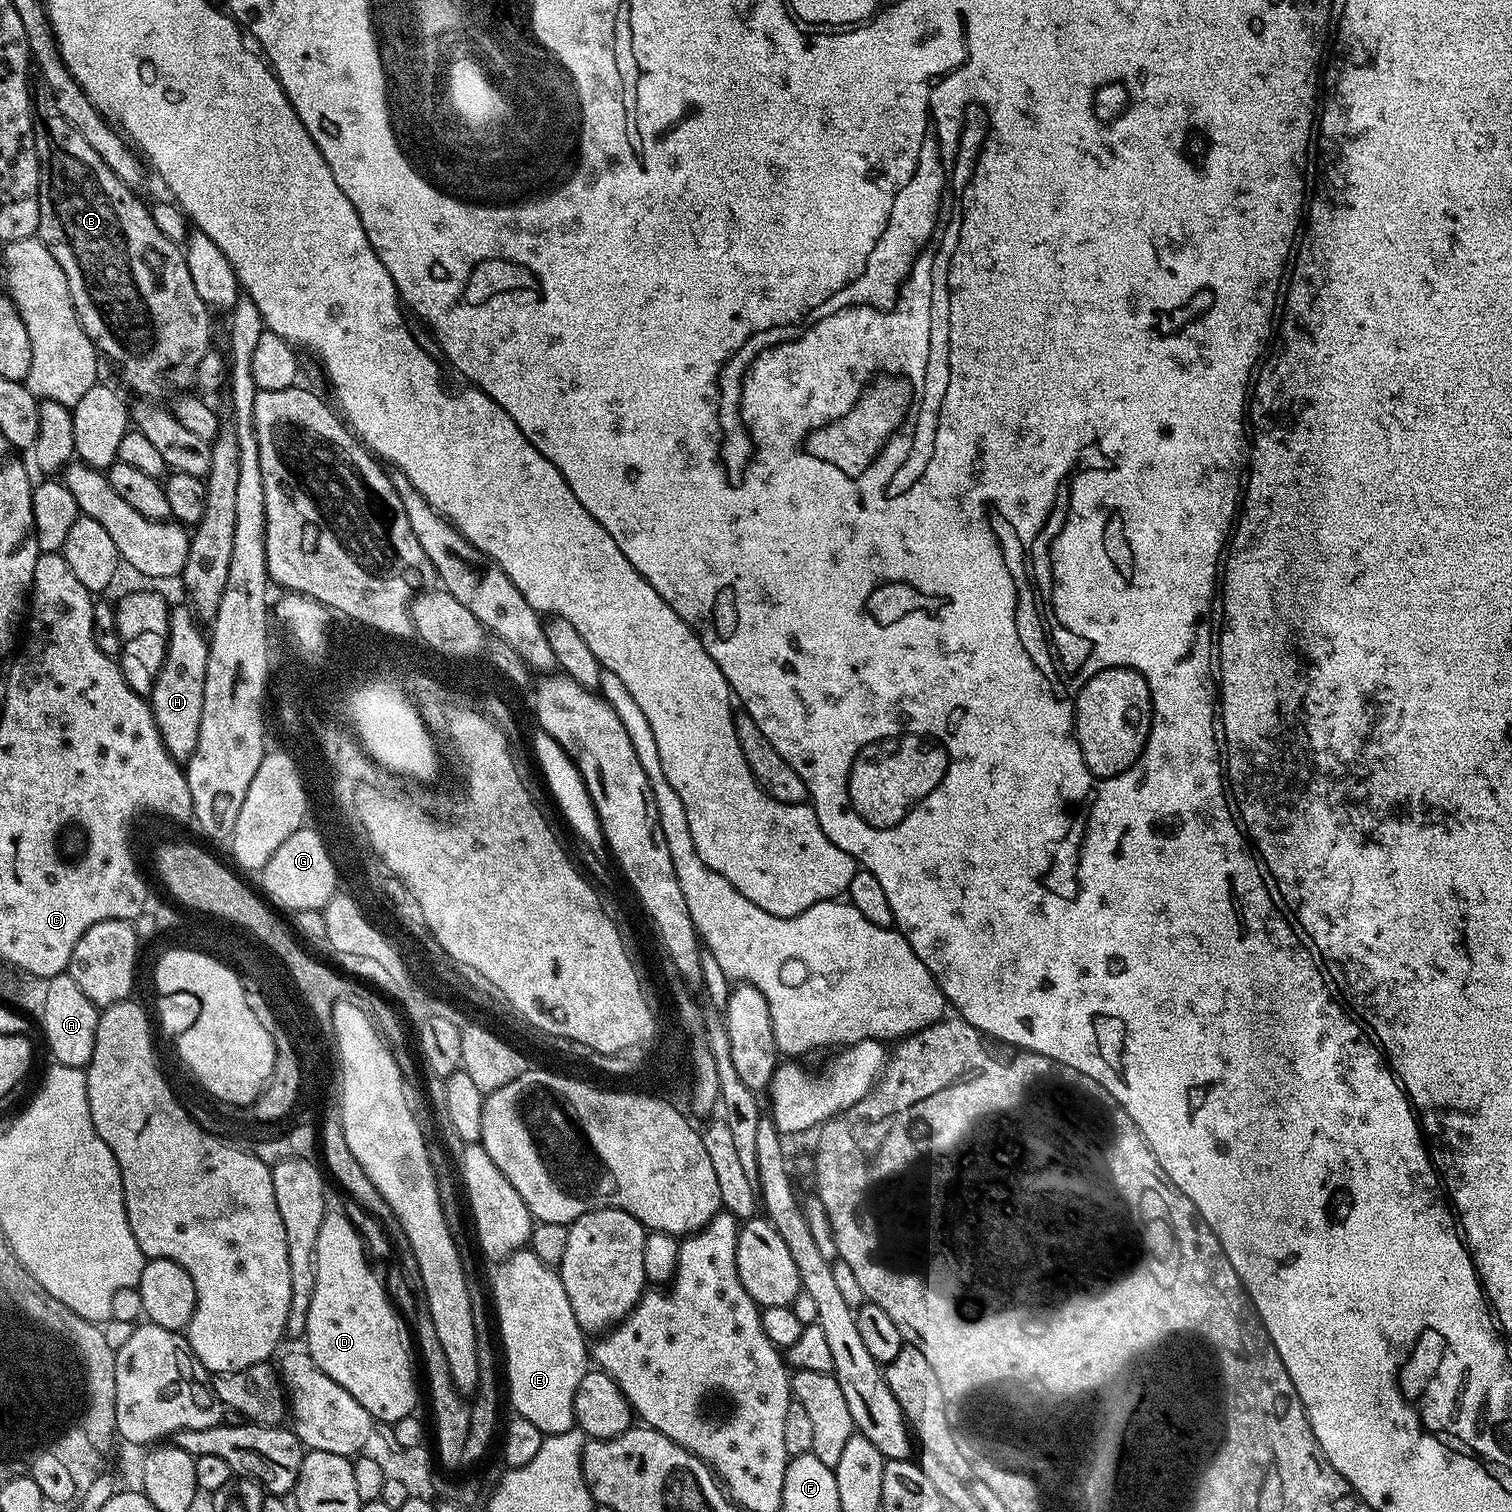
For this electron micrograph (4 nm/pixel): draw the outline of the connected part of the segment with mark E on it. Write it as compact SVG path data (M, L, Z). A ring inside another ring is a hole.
M521 1250L513 1252L506 1260L499 1261L496 1277L492 1280L492 1292L490 1288L490 1296L496 1299L496 1312L494 1308L494 1316L500 1319L500 1336L504 1339L504 1356L508 1359L508 1396L512 1399L512 1412L517 1416L526 1418L526 1422L534 1422L534 1426L538 1426L538 1430L549 1436L554 1434L562 1434L566 1430L570 1430L574 1426L576 1415L574 1414L574 1394L578 1390L578 1382L582 1382L584 1375L590 1371L590 1348L584 1340L586 1333L578 1326L578 1322L574 1318L574 1310L570 1310L570 1298L566 1298L566 1290L560 1281L560 1273L551 1264L544 1264L531 1250Z

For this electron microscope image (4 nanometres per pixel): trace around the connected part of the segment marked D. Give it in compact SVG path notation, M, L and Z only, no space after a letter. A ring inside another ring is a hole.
M329 1211L318 1230L316 1281L310 1298L306 1351L327 1375L338 1382L372 1416L390 1426L416 1409L412 1360L400 1333L400 1320L378 1277L364 1257L356 1228L340 1212Z

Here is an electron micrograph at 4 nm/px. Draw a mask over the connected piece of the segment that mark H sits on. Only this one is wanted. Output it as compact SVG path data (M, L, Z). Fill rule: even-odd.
M173 607L168 614L168 649L164 655L162 666L158 670L158 678L150 693L152 716L163 738L165 746L172 754L173 760L187 762L198 746L198 730L202 722L202 698L206 690L206 662L208 661L209 637L196 629L197 621L187 607Z

